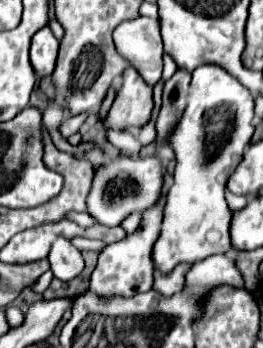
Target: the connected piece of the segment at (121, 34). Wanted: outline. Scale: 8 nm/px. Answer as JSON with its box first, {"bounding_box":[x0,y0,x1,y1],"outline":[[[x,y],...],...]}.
{"bounding_box":[113,16,163,86],"outline":[[[137,16],[137,20],[123,20],[113,30],[117,52],[153,86],[163,70],[163,42],[159,34],[159,20]]]}

